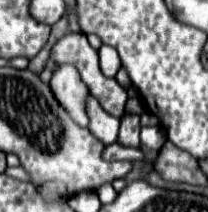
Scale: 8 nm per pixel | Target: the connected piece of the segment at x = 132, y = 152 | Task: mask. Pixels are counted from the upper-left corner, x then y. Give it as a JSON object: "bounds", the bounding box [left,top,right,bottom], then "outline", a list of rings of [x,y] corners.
{"bounds":[102,143,142,161],"outline":[[[118,143],[106,145],[102,151],[104,161],[142,161],[142,151],[132,147],[122,147]]]}

